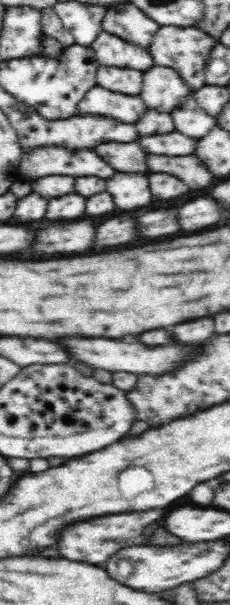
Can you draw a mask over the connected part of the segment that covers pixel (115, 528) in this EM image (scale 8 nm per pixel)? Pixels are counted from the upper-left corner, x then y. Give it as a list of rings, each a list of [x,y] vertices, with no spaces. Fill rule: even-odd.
[[[151,509],[139,512],[127,512],[125,514],[109,514],[107,516],[99,516],[93,520],[83,520],[75,522],[73,526],[65,528],[61,534],[61,540],[57,542],[57,550],[63,558],[67,560],[75,560],[75,562],[86,562],[92,565],[103,566],[107,558],[115,552],[119,552],[125,546],[131,546],[143,537],[143,530],[148,528],[149,524],[159,522],[166,518],[165,510],[170,509]],[[139,536],[139,538],[137,538]]]

